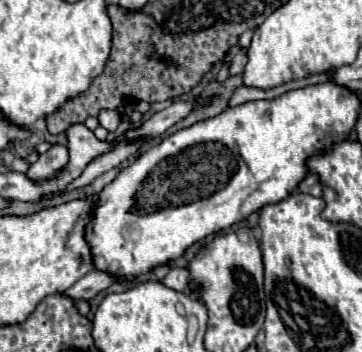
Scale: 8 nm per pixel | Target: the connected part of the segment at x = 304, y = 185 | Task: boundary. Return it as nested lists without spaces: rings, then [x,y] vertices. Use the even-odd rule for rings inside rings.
[[[309,172],[309,174],[299,182],[297,192],[305,192],[305,194],[311,194],[311,196],[321,196],[321,184],[319,184],[317,174]]]

